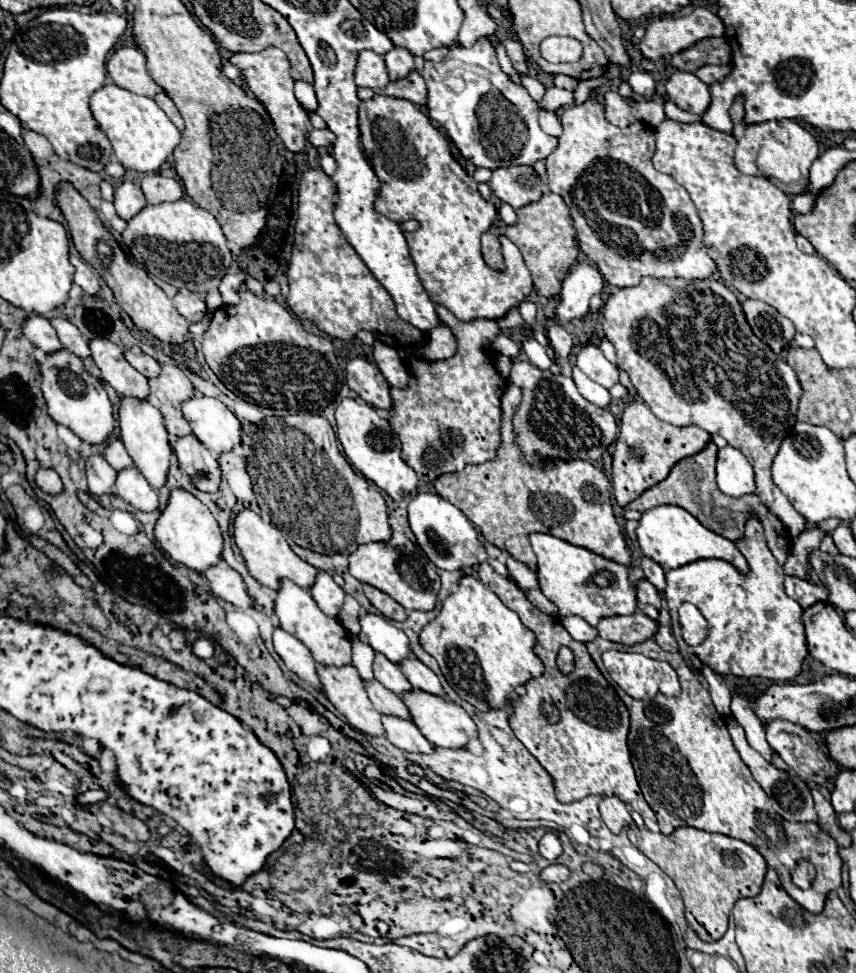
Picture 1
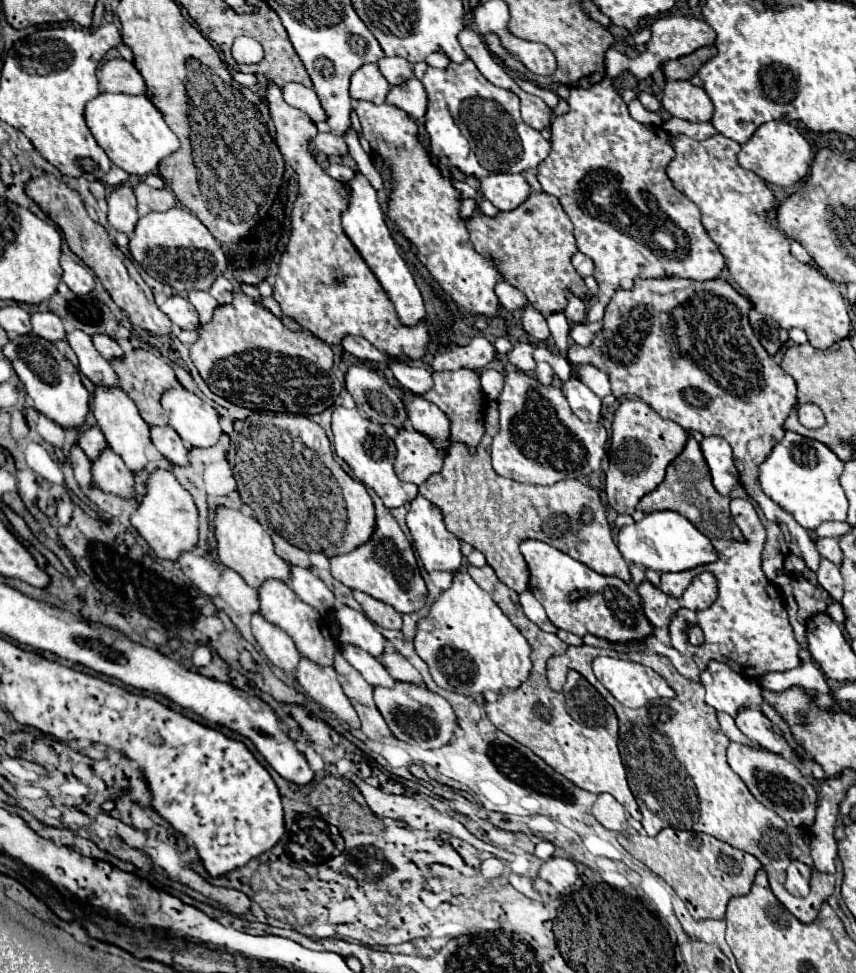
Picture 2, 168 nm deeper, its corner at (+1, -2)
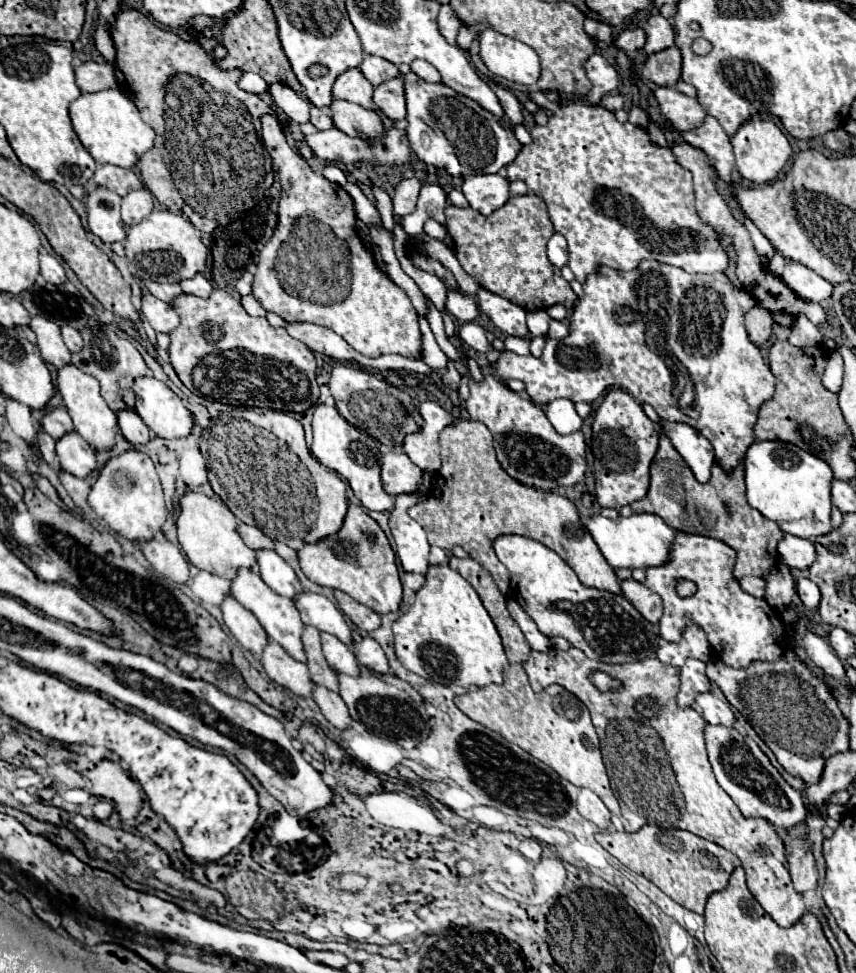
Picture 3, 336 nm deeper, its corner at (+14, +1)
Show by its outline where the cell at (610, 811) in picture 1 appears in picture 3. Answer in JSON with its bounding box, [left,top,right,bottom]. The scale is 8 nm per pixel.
[578,789,612,829]

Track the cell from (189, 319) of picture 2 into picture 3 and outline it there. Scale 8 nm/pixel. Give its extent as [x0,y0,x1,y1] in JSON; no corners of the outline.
[140,293,180,333]

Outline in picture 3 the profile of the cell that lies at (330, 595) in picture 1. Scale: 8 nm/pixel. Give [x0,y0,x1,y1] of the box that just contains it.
[256,549,302,599]

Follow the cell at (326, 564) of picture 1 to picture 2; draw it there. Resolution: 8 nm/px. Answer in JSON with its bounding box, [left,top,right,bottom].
[271,532,311,568]

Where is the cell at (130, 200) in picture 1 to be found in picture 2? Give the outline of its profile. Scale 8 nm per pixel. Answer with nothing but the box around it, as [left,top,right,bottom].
[109,184,139,234]

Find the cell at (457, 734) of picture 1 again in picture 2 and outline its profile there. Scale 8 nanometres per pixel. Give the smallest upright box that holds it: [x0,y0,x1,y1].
[375,682,457,748]

